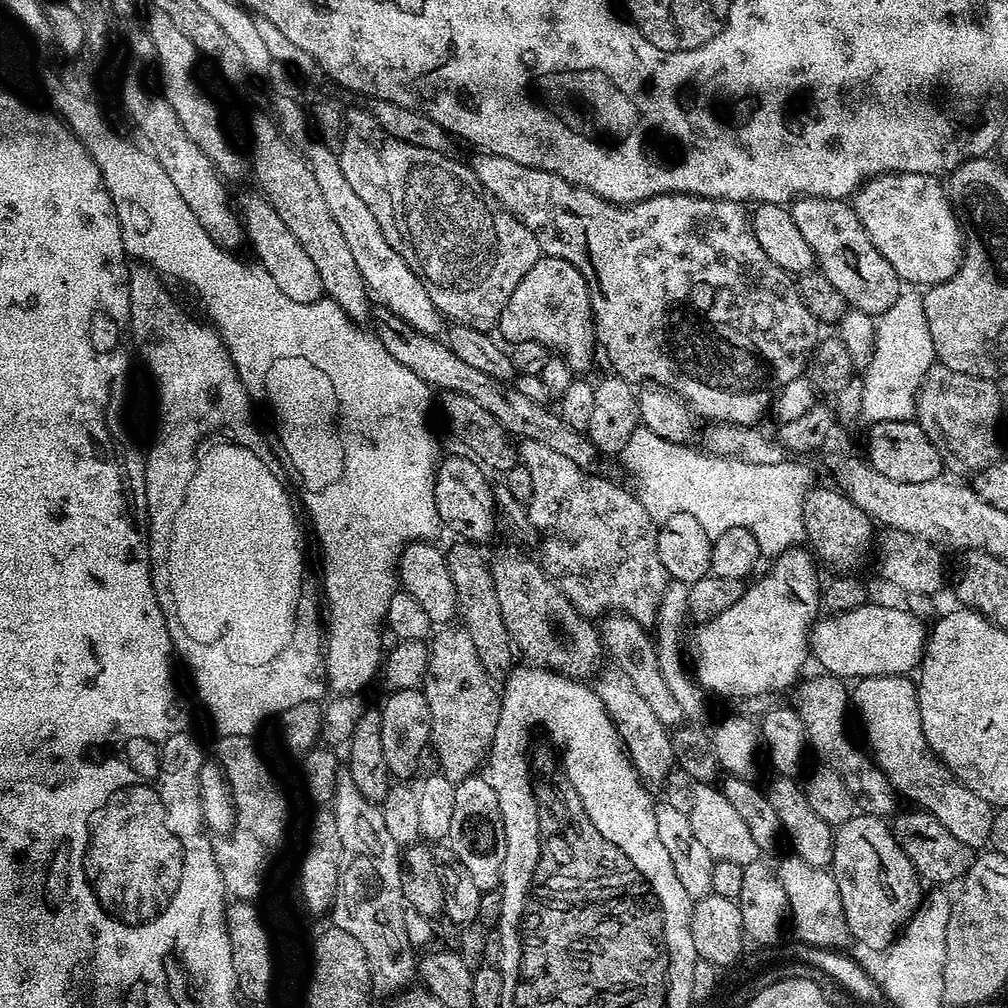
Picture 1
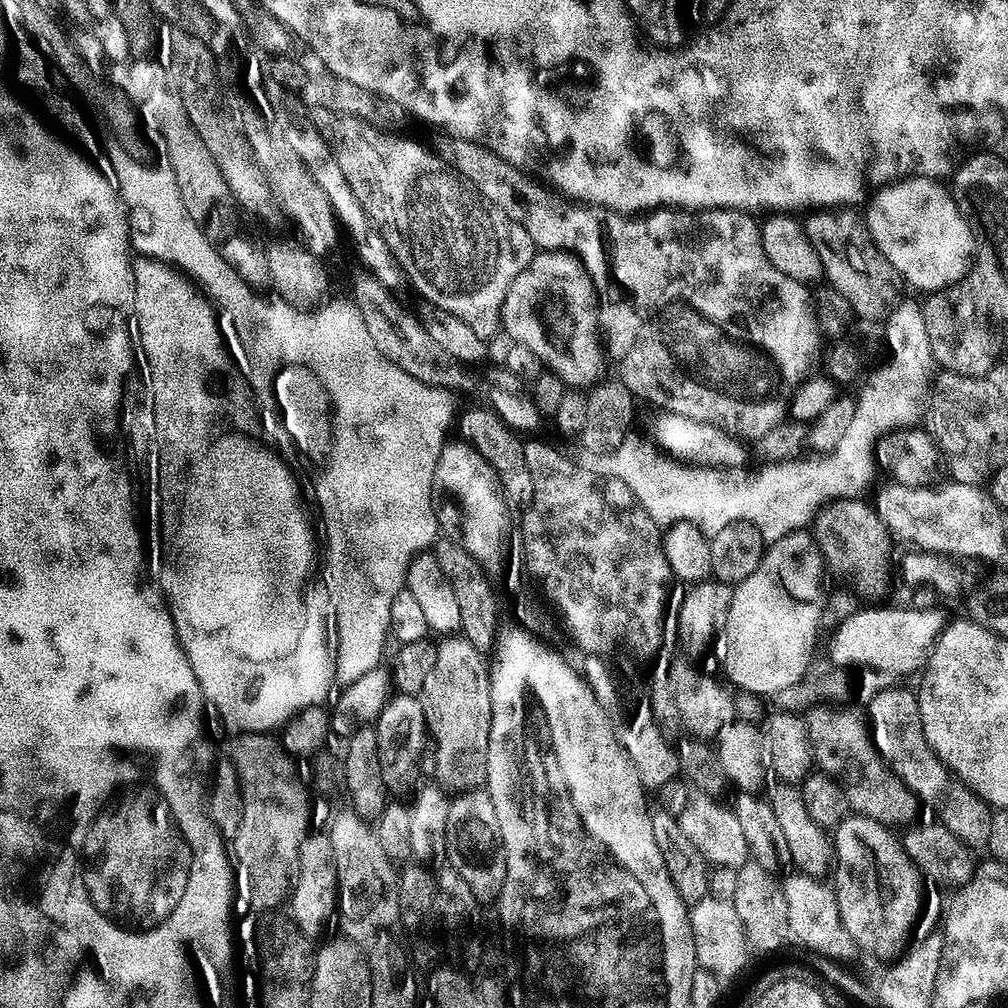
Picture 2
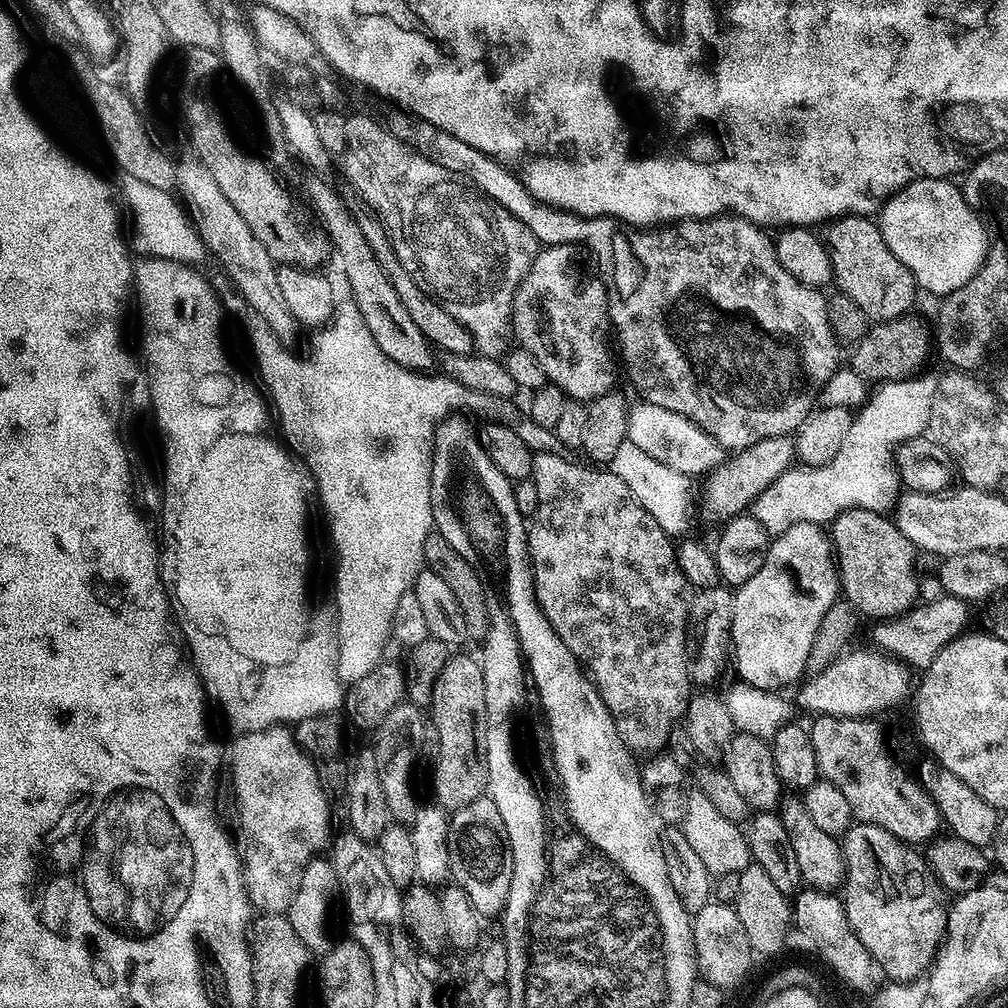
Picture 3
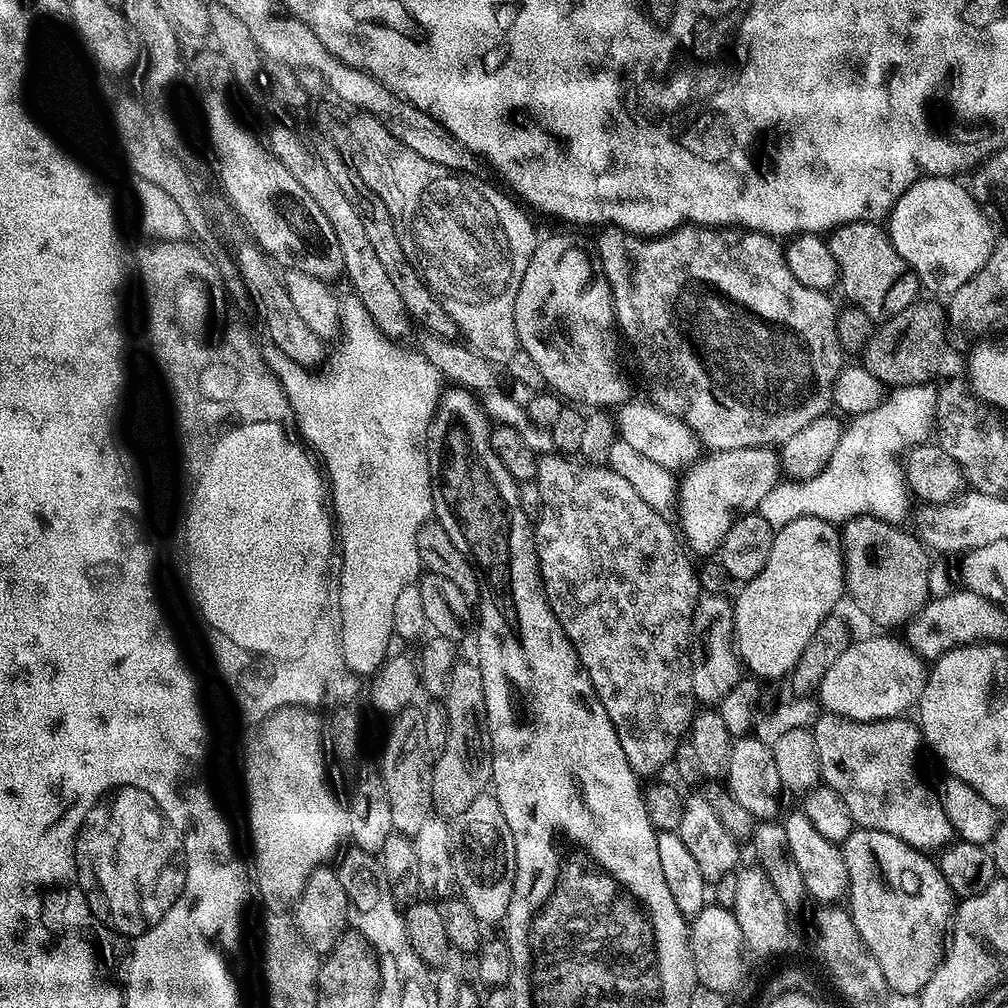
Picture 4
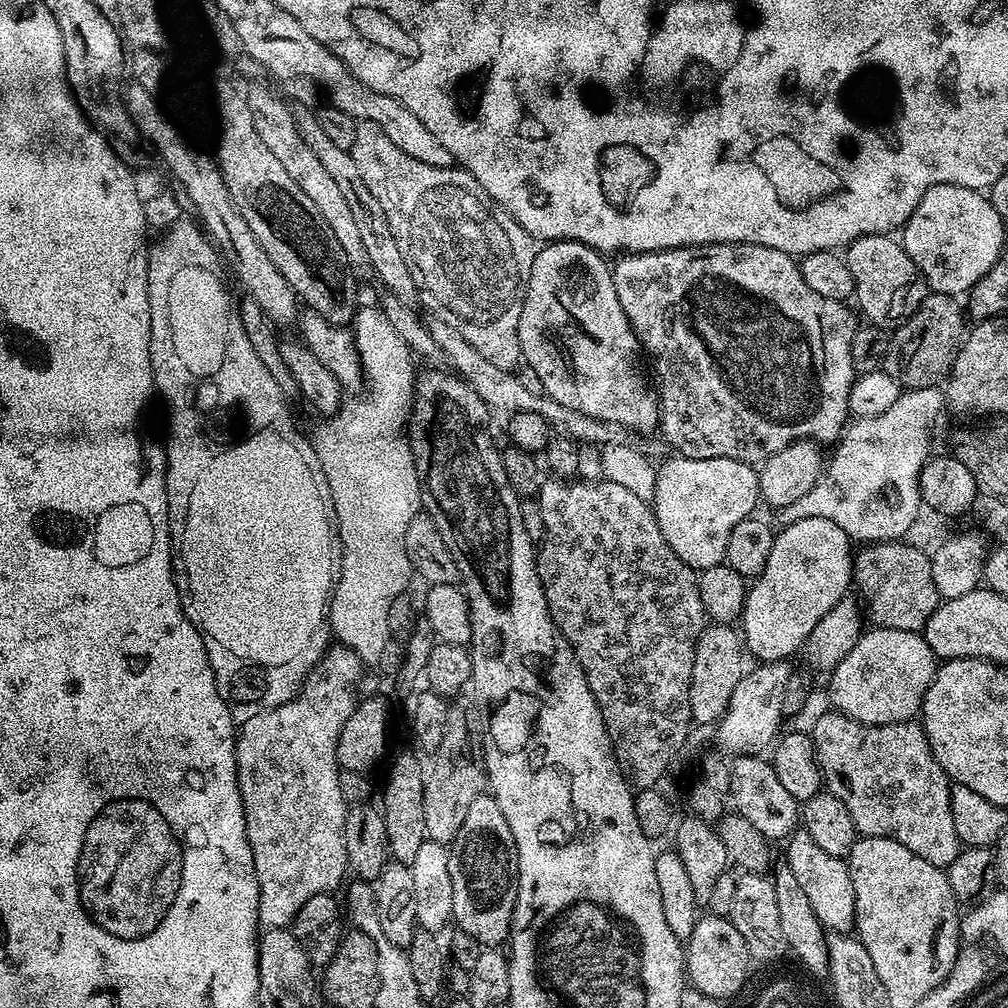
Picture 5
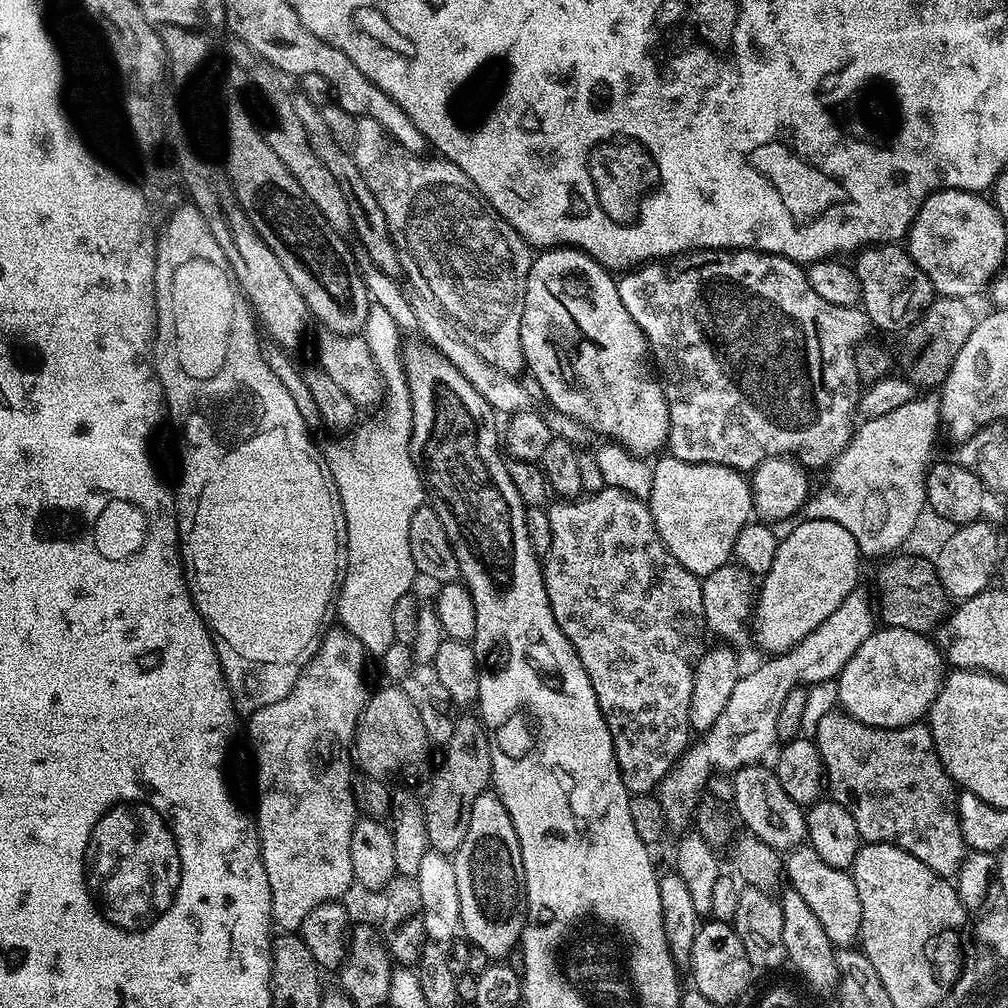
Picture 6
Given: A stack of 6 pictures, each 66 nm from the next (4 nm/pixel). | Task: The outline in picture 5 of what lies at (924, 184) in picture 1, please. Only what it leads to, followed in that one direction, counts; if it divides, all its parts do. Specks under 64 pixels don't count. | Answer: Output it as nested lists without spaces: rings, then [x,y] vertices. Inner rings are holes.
[[[939,184],[922,194],[922,200],[904,224],[902,243],[931,291],[968,294],[1000,257],[1006,229],[983,191]]]

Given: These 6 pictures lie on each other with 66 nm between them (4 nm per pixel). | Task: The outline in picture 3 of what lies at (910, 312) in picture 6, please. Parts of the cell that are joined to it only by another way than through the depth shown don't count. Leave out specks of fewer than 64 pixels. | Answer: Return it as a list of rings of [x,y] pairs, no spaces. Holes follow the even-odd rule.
[[[841,216],[827,225],[826,243],[832,274],[839,291],[858,304],[868,316],[869,321],[883,322],[896,320],[905,315],[918,293],[914,274],[886,246],[880,225],[867,216]]]

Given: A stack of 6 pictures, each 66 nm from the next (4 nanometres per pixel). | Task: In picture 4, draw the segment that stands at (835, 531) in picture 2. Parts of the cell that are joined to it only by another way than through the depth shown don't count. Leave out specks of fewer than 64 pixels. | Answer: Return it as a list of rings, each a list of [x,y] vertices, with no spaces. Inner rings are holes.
[[[859,516],[857,520],[850,520],[847,524],[843,525],[842,528],[842,543],[844,546],[844,587],[847,595],[852,595],[852,600],[856,603],[856,608],[865,616],[868,620],[873,620],[877,624],[877,629],[880,630],[896,630],[899,626],[907,625],[908,621],[913,620],[920,611],[924,608],[925,604],[930,599],[930,593],[928,591],[928,566],[930,563],[930,552],[926,547],[923,540],[920,539],[919,535],[913,534],[912,536],[908,532],[903,532],[903,527],[887,524],[884,520],[875,520],[872,516]]]

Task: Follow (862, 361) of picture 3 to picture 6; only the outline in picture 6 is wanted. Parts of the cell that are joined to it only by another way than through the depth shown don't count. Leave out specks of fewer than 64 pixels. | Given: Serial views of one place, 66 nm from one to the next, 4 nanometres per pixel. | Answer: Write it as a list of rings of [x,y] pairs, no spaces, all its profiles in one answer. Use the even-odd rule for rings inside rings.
[[[940,296],[933,299],[930,307],[921,314],[912,324],[909,324],[904,336],[904,349],[901,350],[900,356],[898,352],[898,364],[902,369],[903,375],[907,376],[913,383],[923,386],[926,390],[936,390],[941,387],[944,379],[950,374],[954,360],[958,356],[958,352],[966,345],[966,340],[973,333],[978,319],[977,313],[972,313],[972,308],[967,299],[962,296]]]

